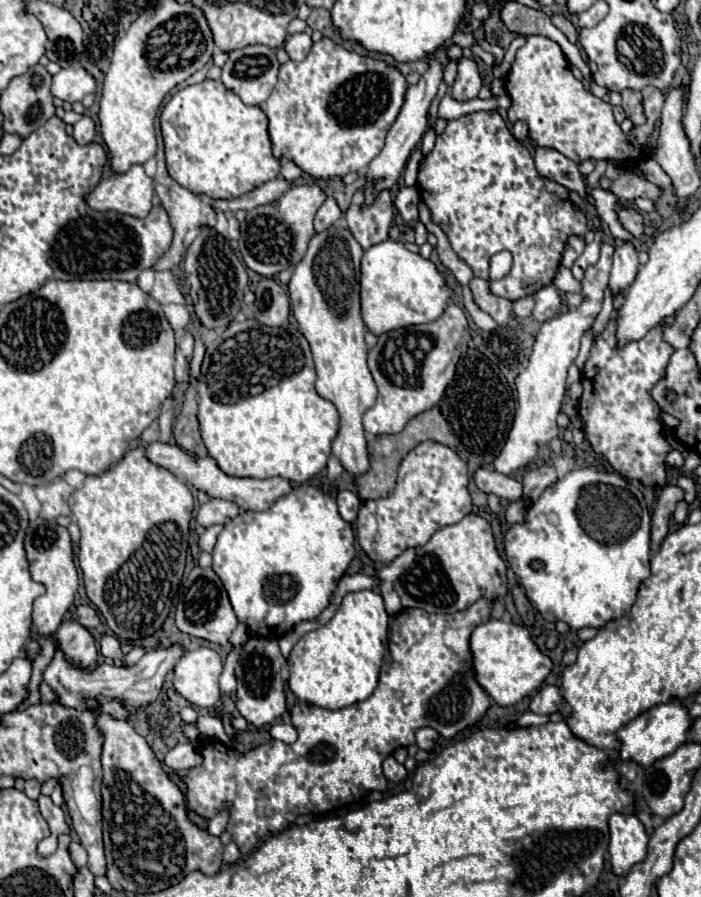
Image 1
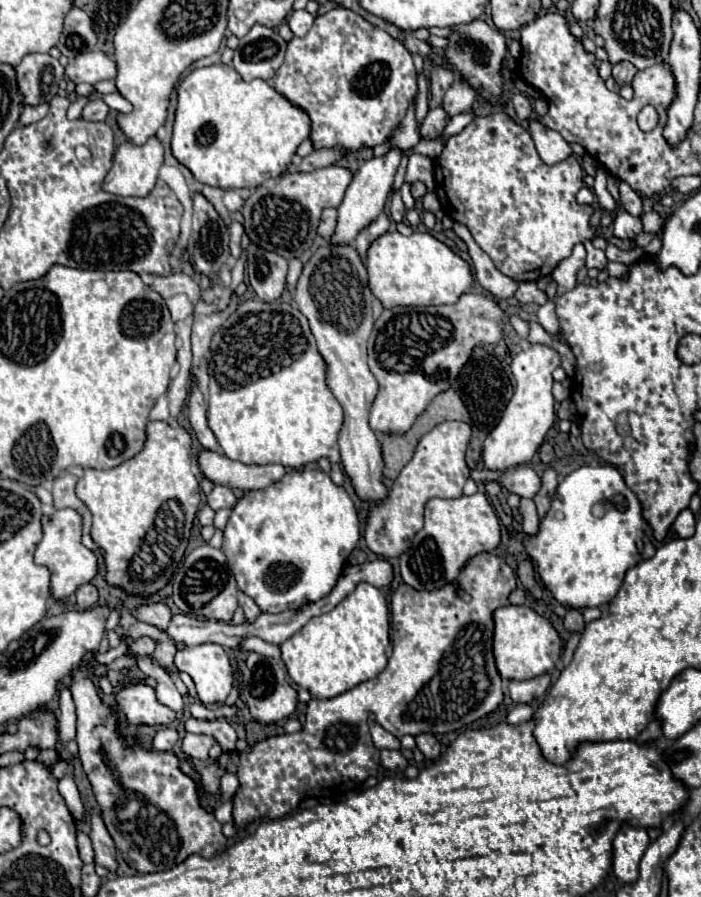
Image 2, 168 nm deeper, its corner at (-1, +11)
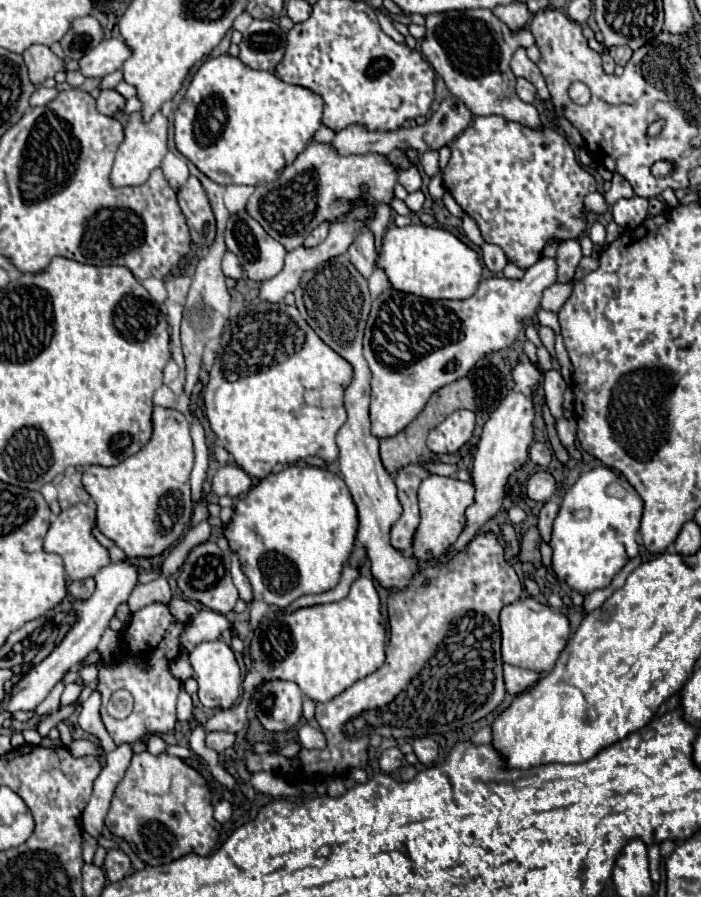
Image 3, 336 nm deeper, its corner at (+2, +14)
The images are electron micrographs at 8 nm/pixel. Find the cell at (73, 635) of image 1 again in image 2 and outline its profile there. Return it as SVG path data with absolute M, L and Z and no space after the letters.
M86 651L86 655L78 663L76 671L72 673L72 681L70 681L70 691L72 691L74 703L76 703L76 713L78 713L76 743L80 749L82 767L88 775L94 797L100 805L106 829L108 829L110 837L114 839L116 849L122 853L124 861L138 873L158 873L158 871L176 867L178 863L182 863L186 857L190 857L194 853L198 853L202 857L214 857L216 853L224 851L228 839L222 833L222 825L216 821L216 817L212 813L206 813L200 807L196 783L180 771L176 755L148 751L142 745L138 745L132 739L118 733L118 717L104 703L104 699L98 693L96 683L92 681L92 671L90 671L92 663L94 663L94 655L92 655L92 651Z

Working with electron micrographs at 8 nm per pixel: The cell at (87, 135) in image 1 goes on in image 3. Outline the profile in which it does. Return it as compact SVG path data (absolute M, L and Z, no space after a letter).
M103 90L101 96L97 98L97 108L101 114L115 116L117 112L123 112L125 98L117 90Z

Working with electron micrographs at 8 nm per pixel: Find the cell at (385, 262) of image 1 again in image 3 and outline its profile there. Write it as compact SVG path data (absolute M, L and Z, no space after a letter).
M423 224L389 228L383 236L377 266L385 270L393 288L401 292L413 292L417 296L425 296L431 300L463 300L473 296L483 272L481 260L473 248L469 248L449 230L431 228Z

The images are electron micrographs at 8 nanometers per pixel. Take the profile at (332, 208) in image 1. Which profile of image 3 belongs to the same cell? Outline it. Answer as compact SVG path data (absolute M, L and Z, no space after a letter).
M325 222L325 224L319 224L311 234L309 234L309 238L303 242L303 246L307 246L307 248L313 248L313 246L317 246L317 244L321 244L325 238L327 238L327 232L329 232L329 222Z

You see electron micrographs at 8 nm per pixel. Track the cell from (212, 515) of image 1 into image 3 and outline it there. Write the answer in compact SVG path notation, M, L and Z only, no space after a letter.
M227 464L223 466L215 478L213 478L213 492L217 496L241 496L241 494L247 494L251 490L251 478L239 468L239 466L233 466L233 464Z

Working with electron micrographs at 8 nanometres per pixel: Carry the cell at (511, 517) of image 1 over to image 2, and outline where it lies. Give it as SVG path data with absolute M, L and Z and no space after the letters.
M520 499L518 511L522 515L522 529L528 535L534 535L538 531L538 513L536 513L536 505L532 499Z

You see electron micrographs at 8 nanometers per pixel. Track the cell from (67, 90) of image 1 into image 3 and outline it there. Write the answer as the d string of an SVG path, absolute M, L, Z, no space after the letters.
M109 38L103 40L93 52L85 54L79 64L83 76L107 76L123 66L123 62L131 56L131 48L121 38Z

